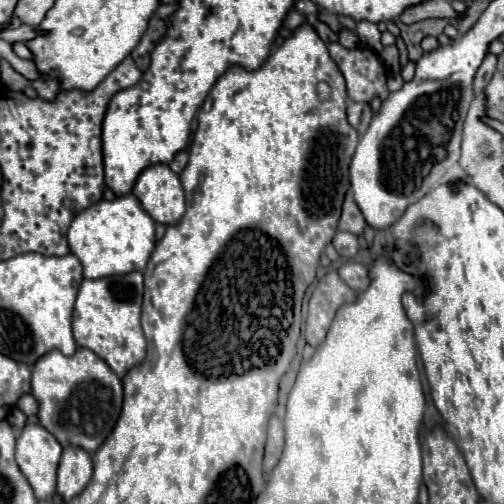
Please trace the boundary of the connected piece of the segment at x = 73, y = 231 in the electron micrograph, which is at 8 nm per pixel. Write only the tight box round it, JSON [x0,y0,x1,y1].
[68,194,156,278]

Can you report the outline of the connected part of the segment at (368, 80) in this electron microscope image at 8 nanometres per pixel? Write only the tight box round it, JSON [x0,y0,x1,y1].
[328,42,388,102]

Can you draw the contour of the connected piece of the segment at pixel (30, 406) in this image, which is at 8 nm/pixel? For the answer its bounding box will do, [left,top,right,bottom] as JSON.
[18,394,38,416]

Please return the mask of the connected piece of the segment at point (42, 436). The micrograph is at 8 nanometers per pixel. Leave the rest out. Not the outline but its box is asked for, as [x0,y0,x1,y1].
[16,424,62,500]

